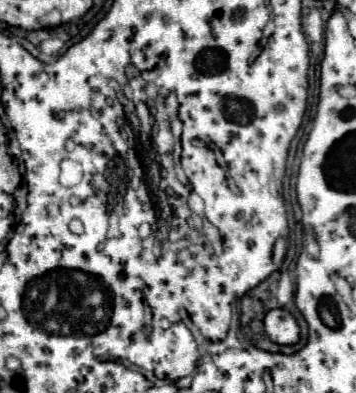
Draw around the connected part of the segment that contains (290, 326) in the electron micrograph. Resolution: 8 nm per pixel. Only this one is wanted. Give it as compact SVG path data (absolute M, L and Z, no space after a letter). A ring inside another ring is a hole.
M283 308L271 310L265 316L265 334L277 344L299 342L299 326L297 326L295 318Z

